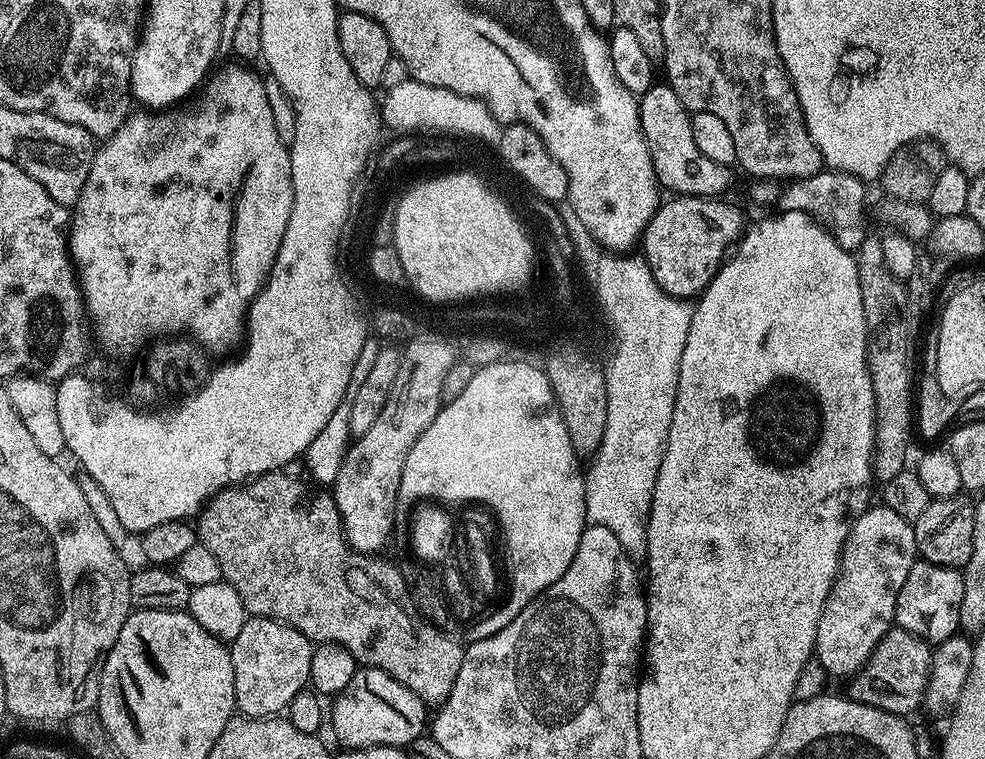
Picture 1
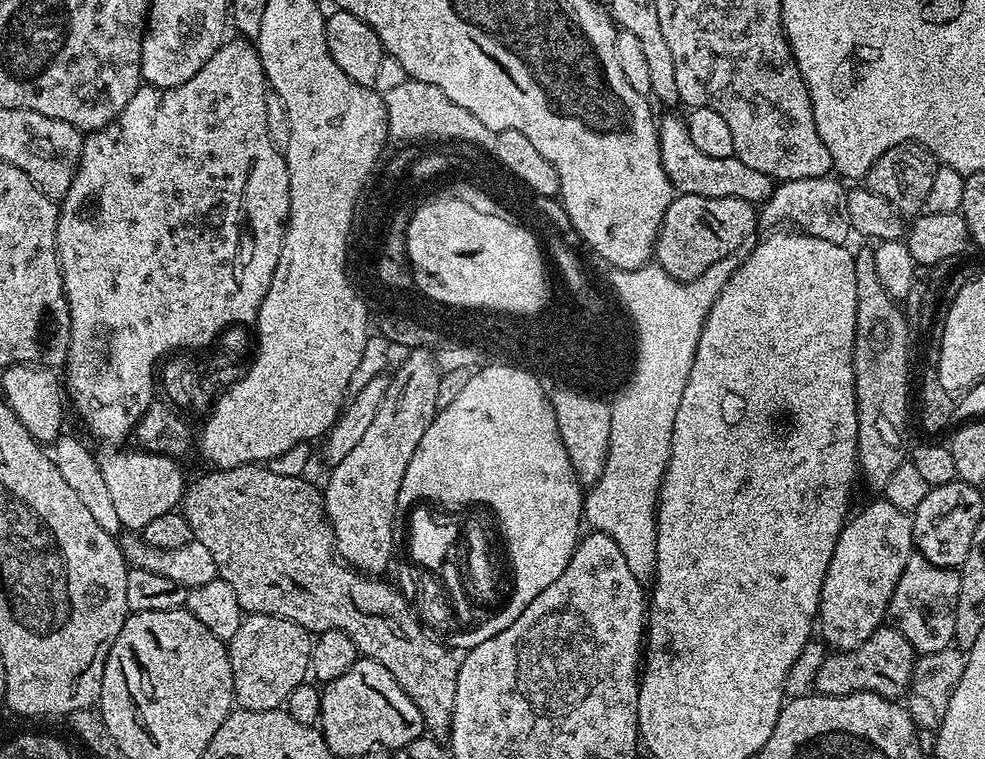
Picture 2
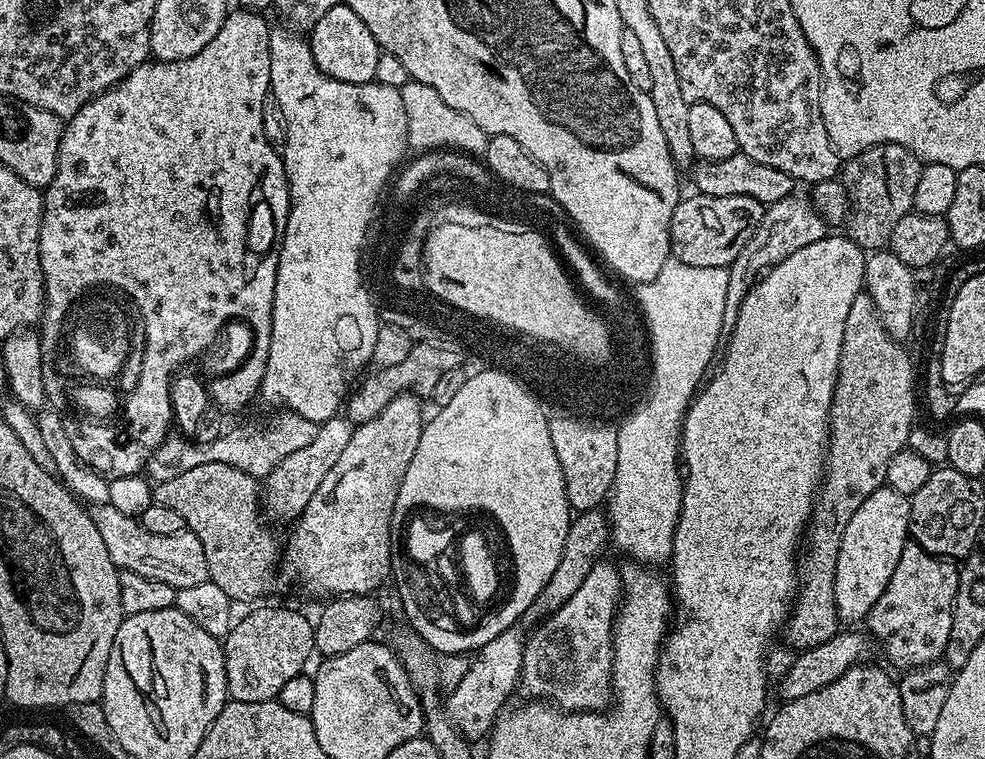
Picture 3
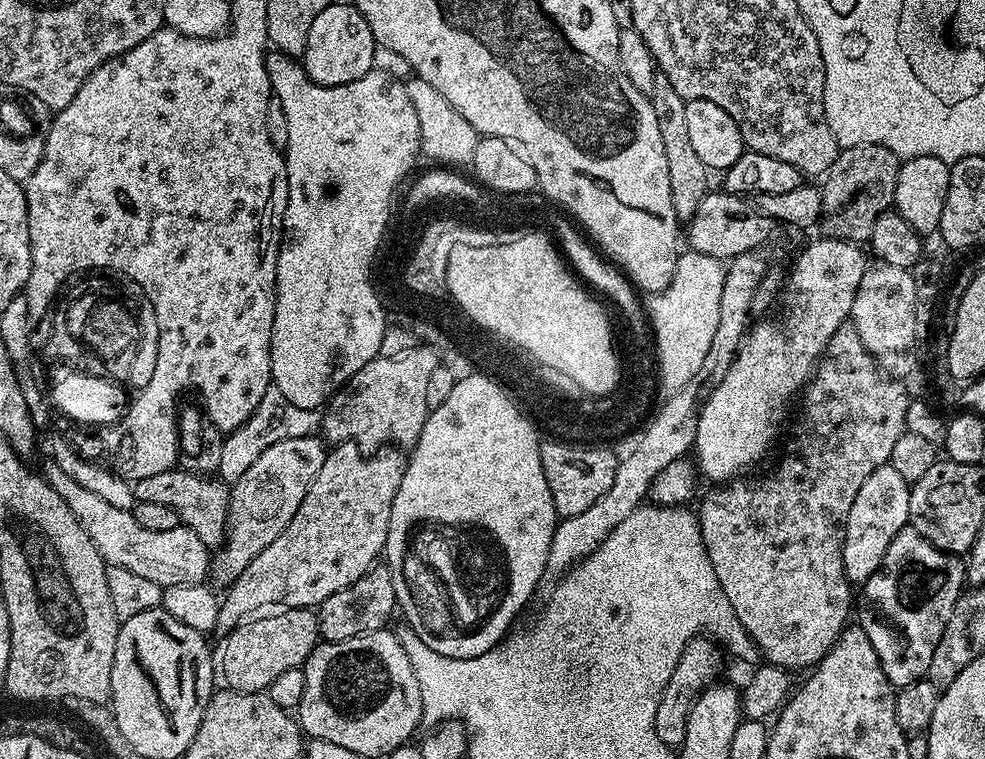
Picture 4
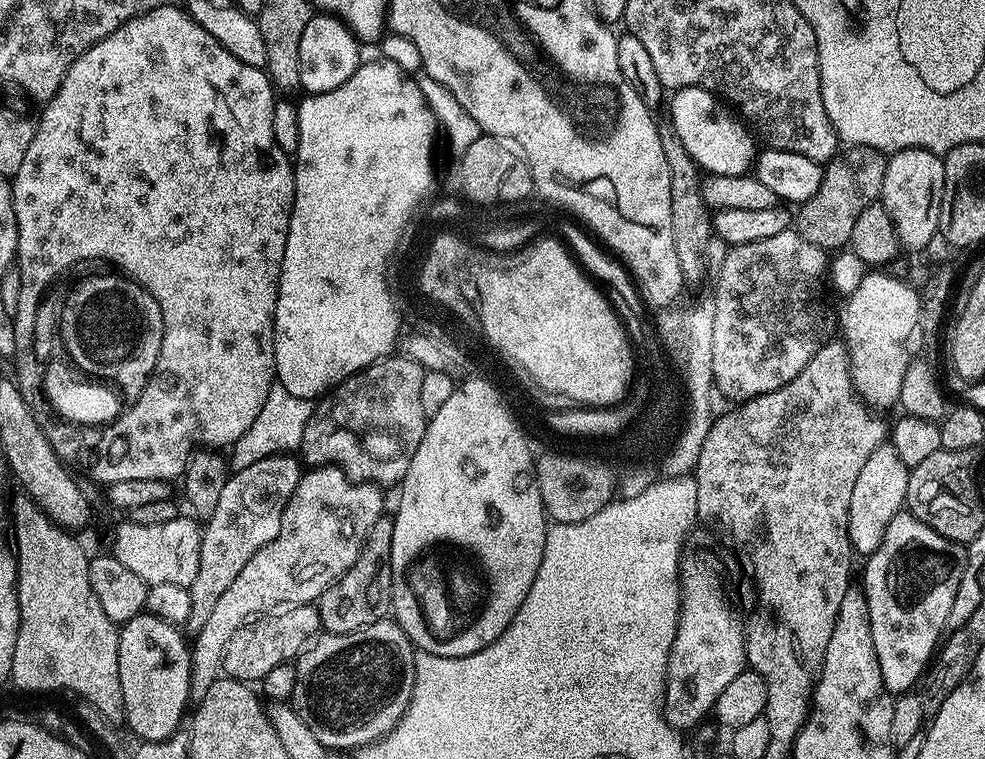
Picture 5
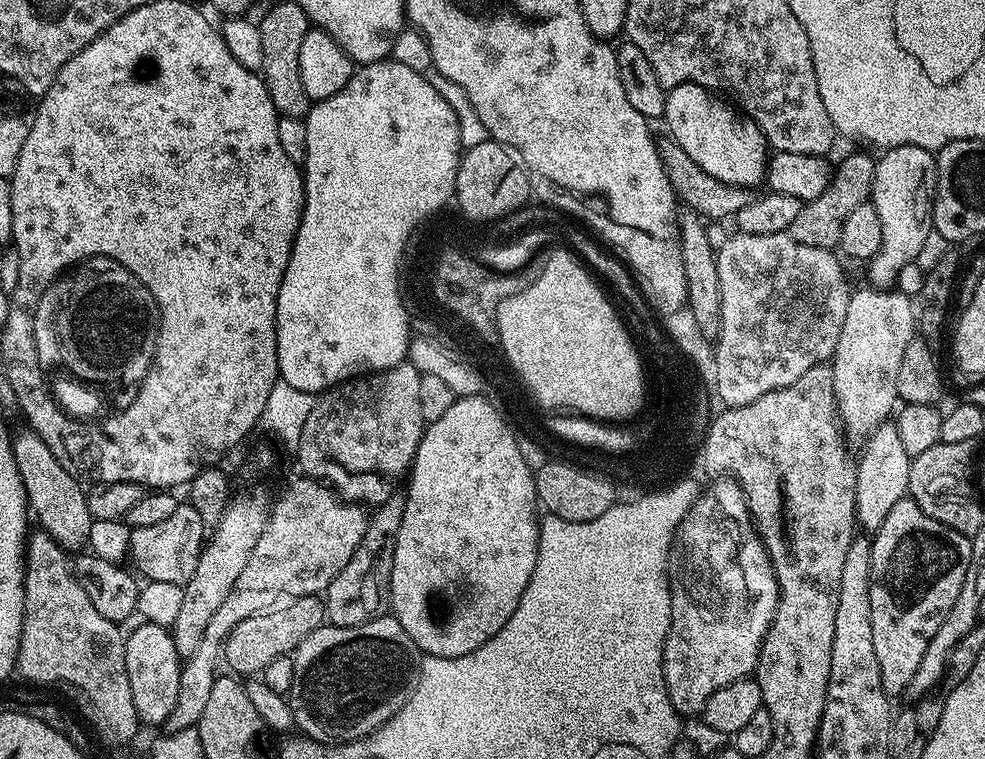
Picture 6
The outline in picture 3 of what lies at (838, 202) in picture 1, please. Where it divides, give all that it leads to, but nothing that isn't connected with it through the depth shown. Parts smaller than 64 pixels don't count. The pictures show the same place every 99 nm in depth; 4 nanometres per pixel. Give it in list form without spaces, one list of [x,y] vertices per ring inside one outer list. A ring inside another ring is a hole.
[[[793,194],[782,198],[782,202],[774,202],[764,209],[762,222],[758,222],[758,230],[750,234],[750,242],[742,246],[738,258],[728,265],[728,281],[726,282],[726,310],[722,314],[722,326],[730,330],[738,318],[738,310],[746,298],[746,294],[760,281],[760,277],[778,262],[790,258],[794,250],[802,250],[829,235],[830,225],[818,214],[807,195]]]

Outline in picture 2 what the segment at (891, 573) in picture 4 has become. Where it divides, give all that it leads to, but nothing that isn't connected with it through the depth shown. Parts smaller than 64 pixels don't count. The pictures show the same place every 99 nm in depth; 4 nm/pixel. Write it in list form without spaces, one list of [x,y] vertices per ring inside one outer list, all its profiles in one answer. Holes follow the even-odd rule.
[[[914,554],[906,558],[906,570],[894,586],[894,594],[888,603],[887,619],[910,642],[918,654],[942,650],[955,641],[954,614],[958,606],[960,574],[955,568],[934,566],[925,556]]]

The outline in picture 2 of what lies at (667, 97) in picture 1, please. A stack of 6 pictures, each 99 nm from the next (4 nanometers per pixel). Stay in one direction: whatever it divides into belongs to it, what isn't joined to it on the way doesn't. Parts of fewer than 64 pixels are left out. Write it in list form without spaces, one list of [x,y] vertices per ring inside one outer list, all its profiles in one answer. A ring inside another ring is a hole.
[[[660,116],[656,133],[658,134],[658,150],[662,158],[662,170],[666,170],[666,178],[670,178],[673,189],[685,196],[705,196],[706,198],[742,198],[753,206],[763,205],[770,198],[774,187],[771,176],[759,170],[750,170],[746,162],[735,158],[710,158],[710,154],[702,154],[690,142],[688,125],[676,116]]]

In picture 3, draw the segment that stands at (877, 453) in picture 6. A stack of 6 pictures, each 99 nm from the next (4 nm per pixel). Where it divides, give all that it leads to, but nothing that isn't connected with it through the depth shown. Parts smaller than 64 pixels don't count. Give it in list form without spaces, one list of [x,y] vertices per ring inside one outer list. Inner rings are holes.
[[[887,486],[874,490],[858,510],[854,510],[854,518],[846,526],[846,534],[842,534],[842,546],[838,550],[838,566],[834,584],[834,602],[841,621],[863,621],[868,611],[882,598],[890,578],[894,578],[894,566],[898,566],[898,558],[902,558],[902,550],[910,542],[910,500],[898,494],[898,490]]]

